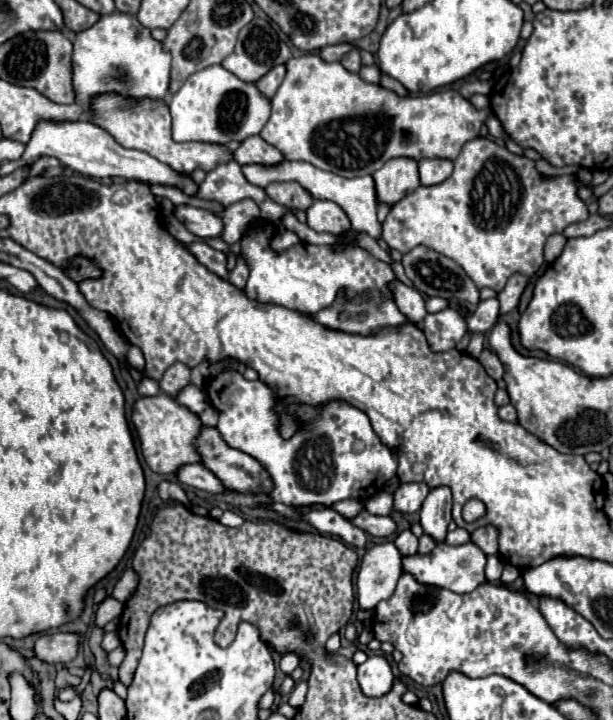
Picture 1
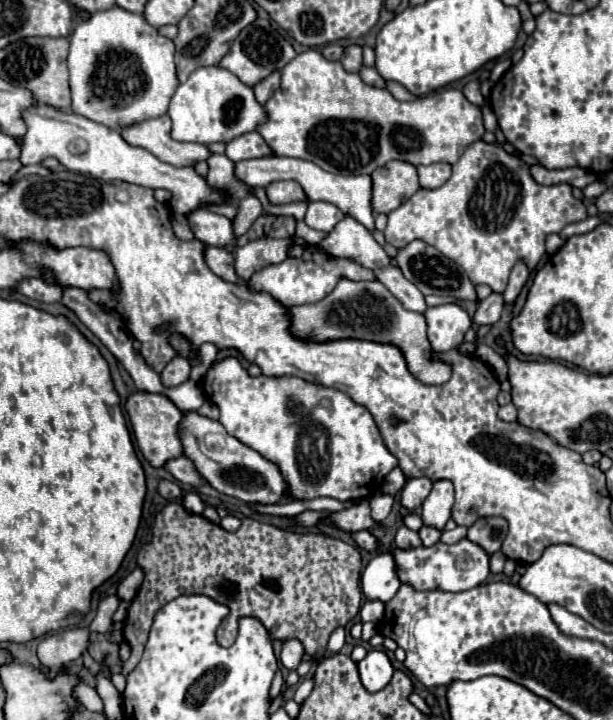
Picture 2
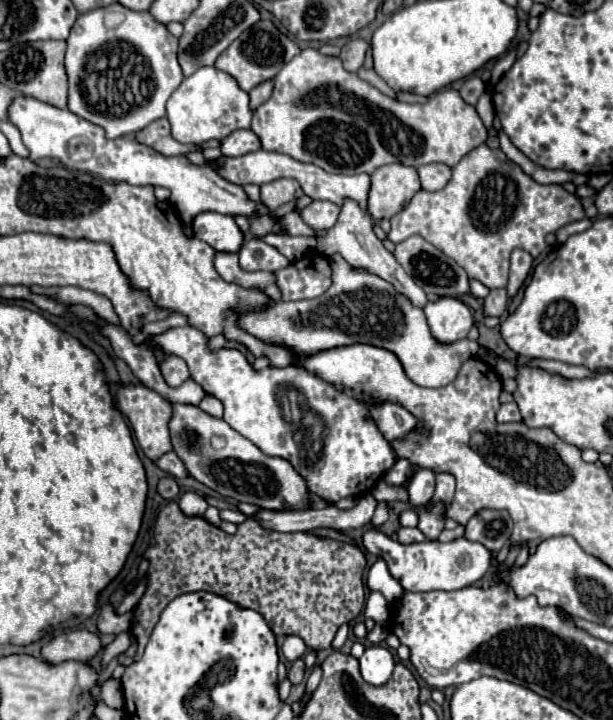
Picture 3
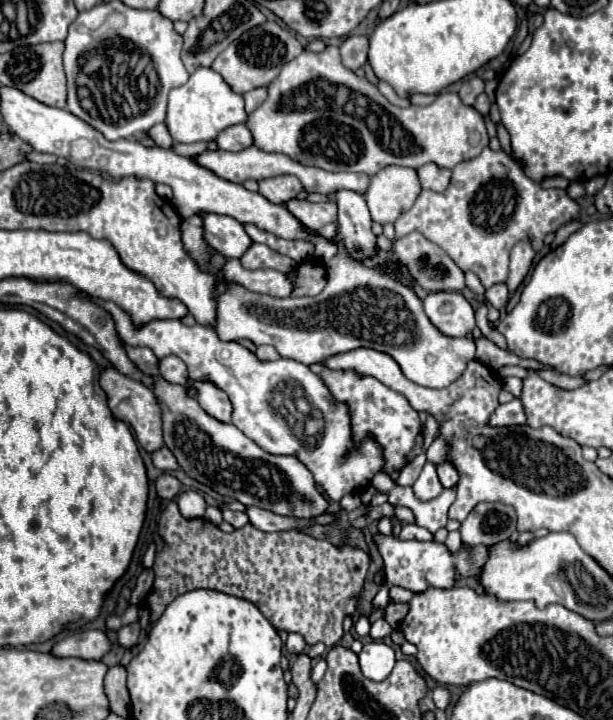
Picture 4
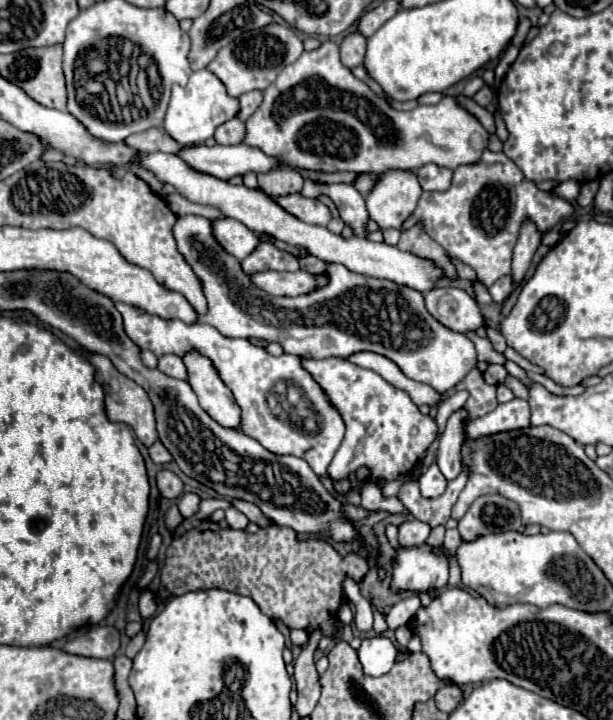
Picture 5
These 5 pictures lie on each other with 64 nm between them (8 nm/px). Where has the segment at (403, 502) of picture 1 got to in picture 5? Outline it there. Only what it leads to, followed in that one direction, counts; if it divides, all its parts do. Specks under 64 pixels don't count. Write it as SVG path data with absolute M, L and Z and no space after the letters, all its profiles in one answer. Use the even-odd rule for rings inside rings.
M432 462L432 464L428 466L428 470L420 476L418 484L420 484L420 494L422 494L424 498L438 498L438 496L444 494L448 482L444 480L444 476L442 476L442 472L438 470L436 462Z

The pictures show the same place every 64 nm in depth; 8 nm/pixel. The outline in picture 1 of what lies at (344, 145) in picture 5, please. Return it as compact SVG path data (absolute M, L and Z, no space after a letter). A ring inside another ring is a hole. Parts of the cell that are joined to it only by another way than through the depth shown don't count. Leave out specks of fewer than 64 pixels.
M302 54L286 64L288 72L272 96L272 114L264 124L260 138L276 146L288 160L310 162L320 170L334 172L344 178L374 174L388 160L398 156L448 158L456 160L462 146L480 134L480 126L492 113L490 107L476 110L456 90L432 92L426 96L398 96L380 84L368 84L358 74L348 72L340 62L324 62L318 54Z

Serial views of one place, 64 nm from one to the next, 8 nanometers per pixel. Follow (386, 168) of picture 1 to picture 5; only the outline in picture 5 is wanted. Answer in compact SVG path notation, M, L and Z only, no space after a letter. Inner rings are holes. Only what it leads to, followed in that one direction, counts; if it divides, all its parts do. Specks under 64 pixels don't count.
M412 170L382 172L366 196L368 214L382 230L400 228L416 208L420 194L422 186Z

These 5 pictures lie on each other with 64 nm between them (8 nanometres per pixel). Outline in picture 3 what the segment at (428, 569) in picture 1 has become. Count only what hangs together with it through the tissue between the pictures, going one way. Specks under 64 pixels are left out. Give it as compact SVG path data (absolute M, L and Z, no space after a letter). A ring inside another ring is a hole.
M366 530L362 536L362 544L370 554L380 556L388 562L390 574L408 592L460 590L460 588L472 586L488 572L490 562L492 562L492 554L482 544L476 544L476 542L470 542L464 538L458 538L448 544L432 540L432 542L420 542L420 544L406 546L406 544L400 544L400 542L384 536L382 532Z

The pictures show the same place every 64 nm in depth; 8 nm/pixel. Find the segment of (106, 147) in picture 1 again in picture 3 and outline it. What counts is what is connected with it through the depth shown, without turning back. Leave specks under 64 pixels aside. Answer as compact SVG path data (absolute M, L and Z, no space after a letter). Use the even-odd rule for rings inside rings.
M18 96L14 98L10 106L10 122L20 130L24 146L28 148L30 156L28 160L38 162L42 158L56 158L64 166L80 172L88 172L92 176L98 176L102 180L110 182L128 182L136 186L164 186L172 192L172 206L176 210L176 216L180 216L180 222L184 226L190 226L192 218L200 212L212 210L220 214L240 214L240 216L252 216L252 214L266 214L270 212L264 204L254 204L248 200L246 192L224 180L220 174L216 174L210 166L194 166L184 156L166 158L158 154L156 150L138 144L132 136L118 136L108 140L104 136L104 128L68 112L60 110L56 106L44 104L34 98Z

